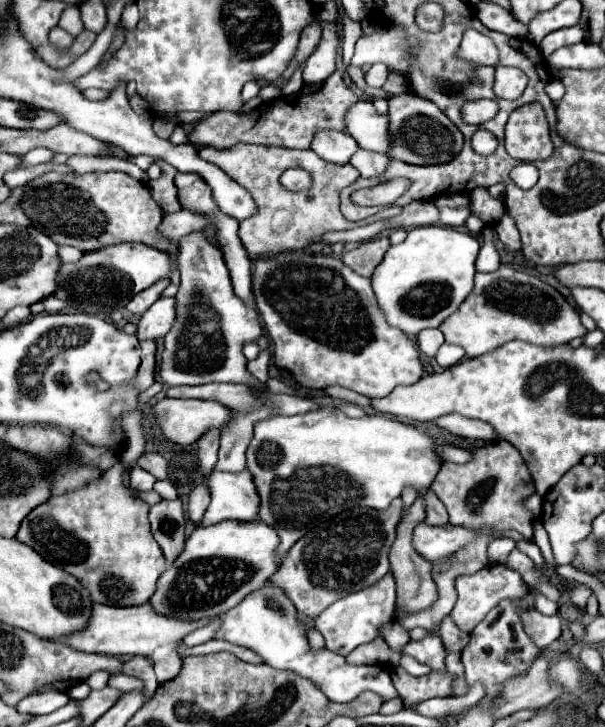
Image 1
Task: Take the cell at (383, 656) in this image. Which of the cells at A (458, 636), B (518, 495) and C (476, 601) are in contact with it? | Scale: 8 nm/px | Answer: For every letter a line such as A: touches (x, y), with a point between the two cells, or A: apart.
A: apart
B: apart
C: apart

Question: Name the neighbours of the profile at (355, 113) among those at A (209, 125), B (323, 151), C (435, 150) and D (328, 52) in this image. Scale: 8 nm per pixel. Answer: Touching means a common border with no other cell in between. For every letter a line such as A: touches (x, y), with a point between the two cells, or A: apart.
A: touches (347, 111)
B: touches (352, 138)
C: touches (387, 133)
D: apart

